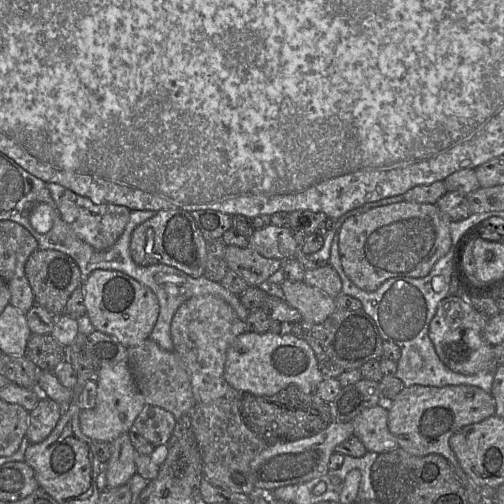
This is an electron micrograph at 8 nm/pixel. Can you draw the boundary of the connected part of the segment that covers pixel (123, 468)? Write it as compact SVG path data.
M124 433L111 442L111 456L105 464L106 489L114 489L127 484L137 473L135 467L136 451L129 434Z

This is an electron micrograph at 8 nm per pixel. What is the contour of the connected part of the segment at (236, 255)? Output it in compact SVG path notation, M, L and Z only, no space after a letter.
M227 246L225 259L229 270L242 277L249 287L258 287L281 268L283 261L266 258L249 247Z

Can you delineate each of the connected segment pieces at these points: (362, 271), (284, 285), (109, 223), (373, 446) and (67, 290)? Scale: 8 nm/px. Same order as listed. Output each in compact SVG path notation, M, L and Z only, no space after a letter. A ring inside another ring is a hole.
M401 201L388 205L381 205L345 219L339 229L338 246L341 265L345 275L361 290L373 292L377 290L382 283L391 278L422 278L428 275L436 262L451 248L450 221L441 213L436 204Z
M283 280L280 286L284 300L299 311L302 320L306 322L322 323L336 310L334 298L303 281Z
M46 183L47 188L64 222L85 243L97 251L111 248L123 233L131 210L115 204L95 204L89 198L55 183Z
M382 399L378 405L363 410L351 423L353 436L364 444L367 451L382 454L399 448L388 428L388 403Z
M38 248L34 251L25 263L25 274L33 291L35 304L54 315L64 314L69 297L83 284L83 277L77 263L67 254L56 250Z

